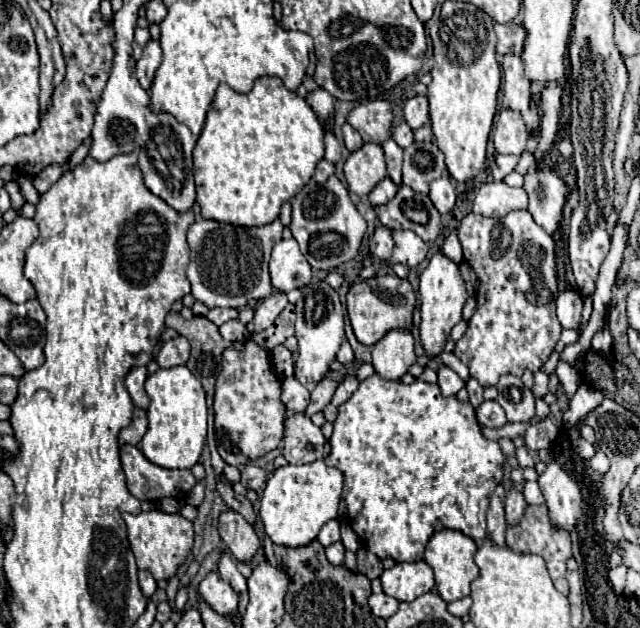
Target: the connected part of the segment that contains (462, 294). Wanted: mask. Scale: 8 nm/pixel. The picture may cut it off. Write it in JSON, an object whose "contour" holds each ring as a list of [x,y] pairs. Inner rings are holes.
{"contour":[[[441,250],[431,256],[427,268],[419,276],[419,296],[421,296],[421,342],[427,354],[439,354],[447,342],[451,328],[461,320],[463,304],[467,302],[465,282],[461,278],[459,264],[447,258]]]}

